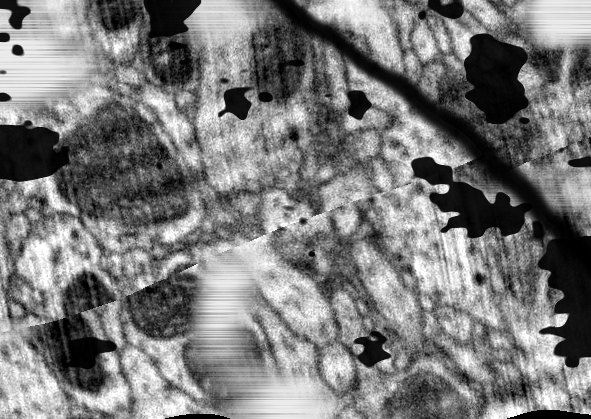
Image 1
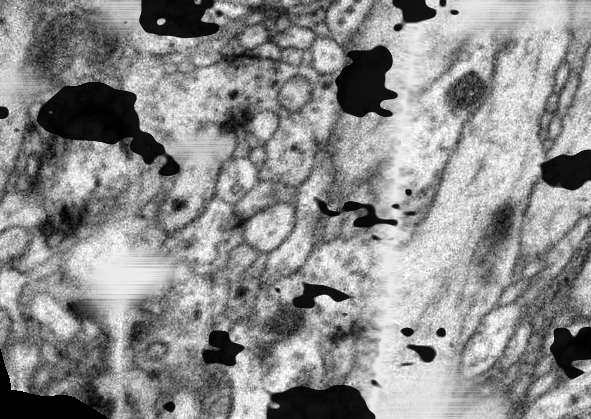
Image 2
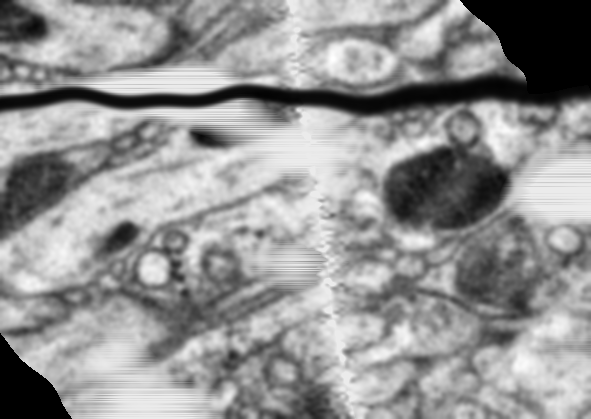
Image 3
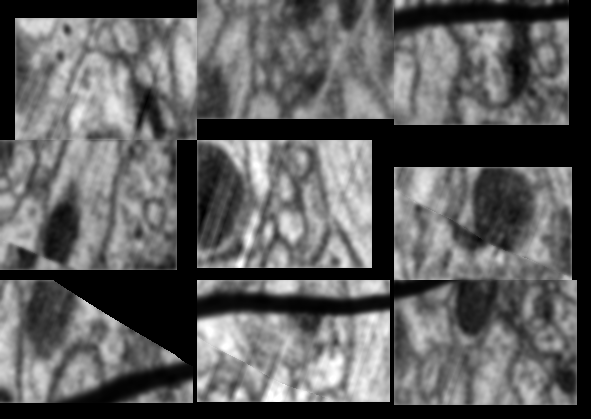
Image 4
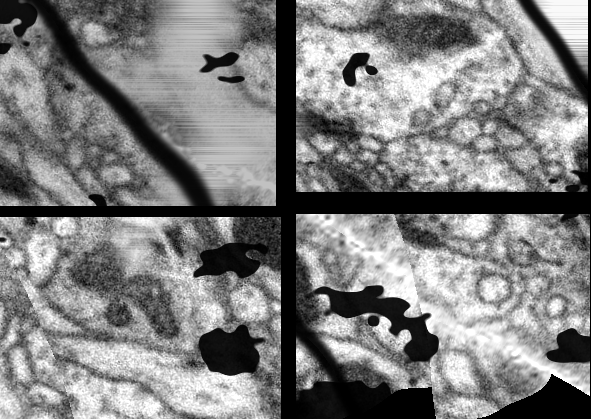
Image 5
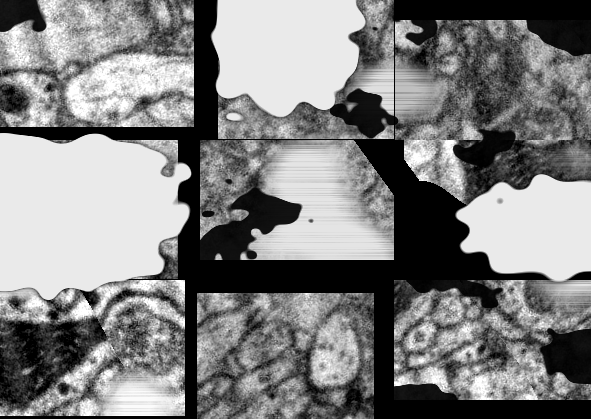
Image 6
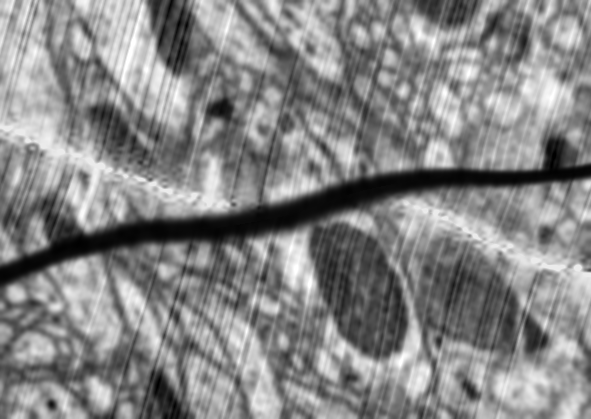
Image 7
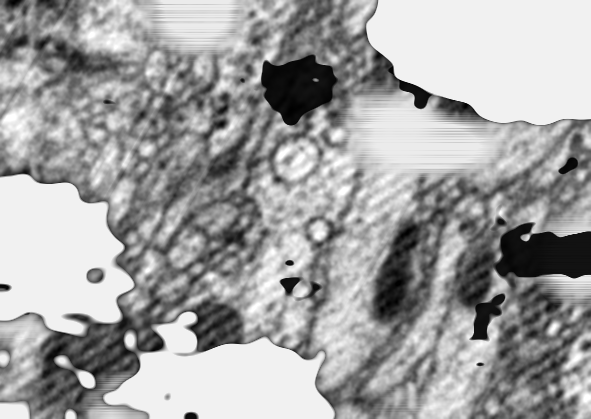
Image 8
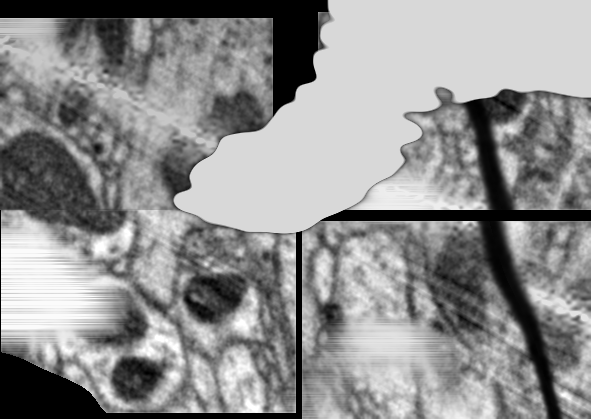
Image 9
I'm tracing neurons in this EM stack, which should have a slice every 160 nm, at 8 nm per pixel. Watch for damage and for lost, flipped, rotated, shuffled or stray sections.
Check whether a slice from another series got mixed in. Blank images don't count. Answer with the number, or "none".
6

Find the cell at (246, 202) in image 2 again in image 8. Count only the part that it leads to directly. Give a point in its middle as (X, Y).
(218, 219)

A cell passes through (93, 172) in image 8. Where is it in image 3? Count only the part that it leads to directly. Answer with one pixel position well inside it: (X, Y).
(382, 383)

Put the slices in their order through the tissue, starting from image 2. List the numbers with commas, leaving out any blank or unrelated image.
2, 3, 8, 7, 4, 5, 9, 1

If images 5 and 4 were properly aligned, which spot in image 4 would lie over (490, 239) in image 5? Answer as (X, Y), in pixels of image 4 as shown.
(51, 110)

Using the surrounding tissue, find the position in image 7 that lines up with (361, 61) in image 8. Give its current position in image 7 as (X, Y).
(205, 56)

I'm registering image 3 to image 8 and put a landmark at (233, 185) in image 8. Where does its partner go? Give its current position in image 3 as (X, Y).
(283, 303)

